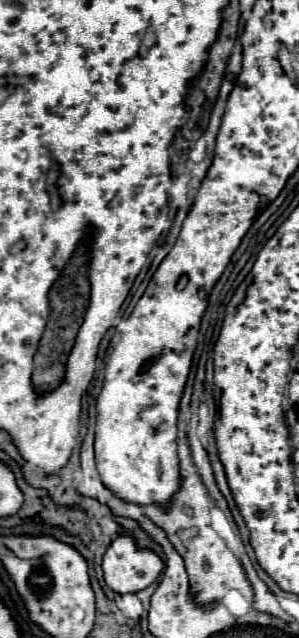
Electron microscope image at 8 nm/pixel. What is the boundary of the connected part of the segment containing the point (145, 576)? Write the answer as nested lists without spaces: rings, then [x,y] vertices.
[[[123,533],[111,541],[103,555],[105,583],[115,593],[137,593],[149,587],[163,569],[161,557],[151,549],[141,549],[135,537]]]

